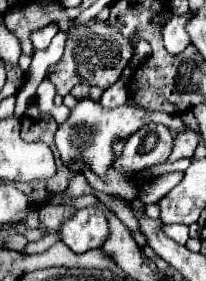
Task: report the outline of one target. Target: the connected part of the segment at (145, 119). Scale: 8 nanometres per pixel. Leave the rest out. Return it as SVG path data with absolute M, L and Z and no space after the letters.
M92 98L80 100L80 104L72 110L68 122L64 122L64 124L58 128L56 138L54 138L56 148L58 148L58 152L60 152L60 156L62 156L62 160L64 160L64 164L72 164L74 160L82 160L82 158L84 158L84 162L86 162L96 174L104 176L106 168L114 162L112 142L114 142L116 138L126 138L126 136L134 134L132 128L134 128L136 122L140 122L140 128L142 128L144 124L148 124L148 122L162 122L164 126L168 127L170 130L175 130L175 132L184 128L184 123L179 114L166 114L166 112L152 112L152 114L150 114L150 112L144 112L144 110L138 110L138 112L134 112L134 110L138 110L138 108L128 106L128 104L106 110L106 108L100 106L100 102L96 102L96 100L92 100Z

